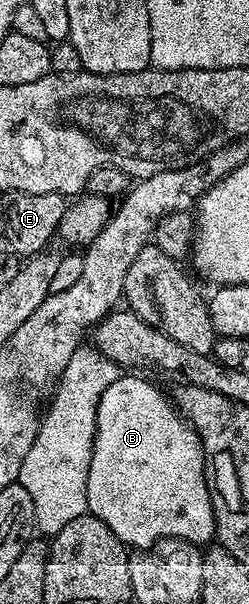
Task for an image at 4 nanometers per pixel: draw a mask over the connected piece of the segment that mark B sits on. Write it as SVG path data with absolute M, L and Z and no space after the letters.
M122 376L115 380L113 384L102 394L98 402L97 427L94 430L93 455L90 458L89 471L86 478L86 496L88 513L103 520L111 532L120 540L126 548L134 551L145 550L148 546L154 546L159 538L185 538L188 542L198 544L209 544L214 541L217 522L213 519L213 505L209 499L209 488L205 476L205 453L201 447L201 441L197 439L197 434L193 427L177 413L172 401L165 398L149 382L144 382L141 378L128 378Z

